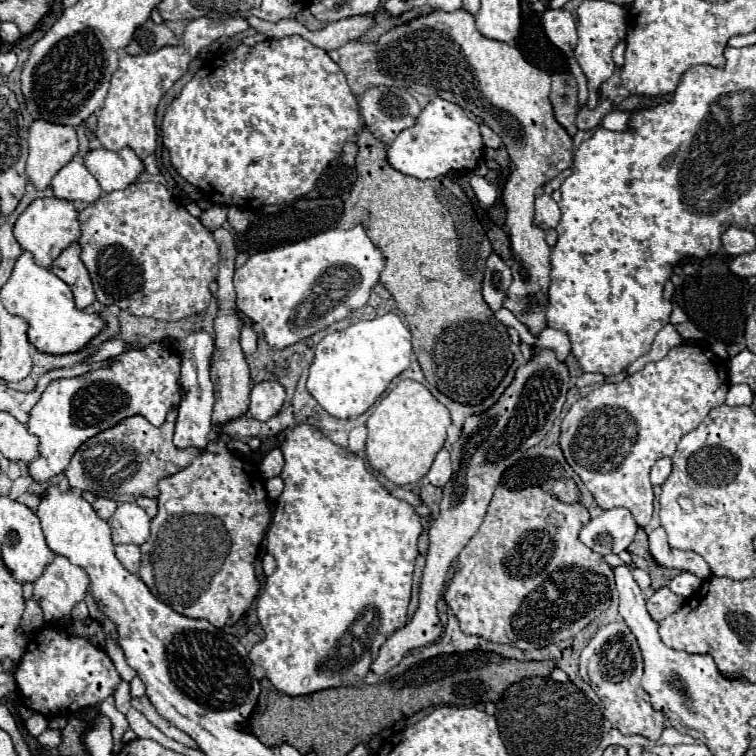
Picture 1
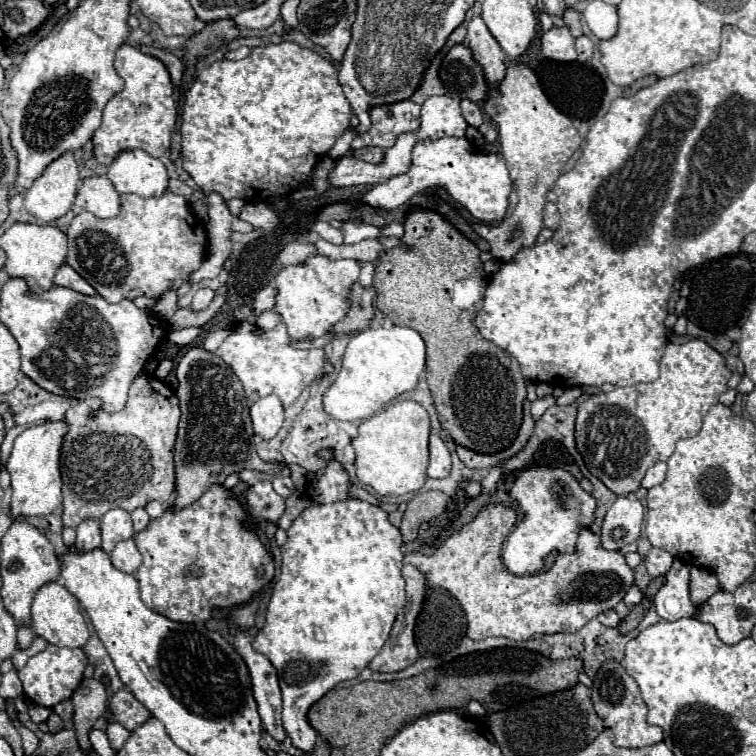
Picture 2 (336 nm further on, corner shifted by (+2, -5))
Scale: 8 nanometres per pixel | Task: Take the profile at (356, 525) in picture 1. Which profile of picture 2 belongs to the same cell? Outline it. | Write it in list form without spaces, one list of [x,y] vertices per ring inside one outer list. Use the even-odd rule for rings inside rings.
[[[338,461],[316,473],[316,481],[308,487],[306,495],[318,503],[308,507],[288,529],[288,541],[282,547],[280,577],[268,603],[266,625],[254,639],[254,649],[264,653],[278,671],[284,711],[282,723],[286,735],[302,751],[310,751],[318,733],[308,723],[308,709],[324,697],[334,685],[360,675],[364,667],[378,655],[386,643],[398,609],[406,605],[406,591],[402,581],[402,535],[388,521],[386,511],[366,501],[348,499],[350,477]]]

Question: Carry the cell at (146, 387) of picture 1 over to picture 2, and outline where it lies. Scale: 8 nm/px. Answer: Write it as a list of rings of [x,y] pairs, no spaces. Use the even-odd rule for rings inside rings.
[[[52,421],[44,425],[34,425],[22,431],[14,449],[6,461],[6,469],[12,479],[12,519],[18,517],[46,517],[62,505],[62,477],[60,477],[60,447],[66,435],[64,421]]]

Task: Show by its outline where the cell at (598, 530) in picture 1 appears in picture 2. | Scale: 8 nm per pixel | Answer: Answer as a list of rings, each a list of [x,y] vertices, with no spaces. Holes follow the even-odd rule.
[[[618,497],[614,505],[608,509],[602,523],[602,547],[604,549],[620,549],[626,543],[634,543],[640,537],[644,507],[632,497]]]

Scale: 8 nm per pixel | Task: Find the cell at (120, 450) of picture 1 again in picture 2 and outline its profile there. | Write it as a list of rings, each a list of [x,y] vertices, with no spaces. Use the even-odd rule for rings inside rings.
[[[138,375],[130,387],[128,403],[122,413],[102,413],[98,401],[84,399],[68,407],[64,413],[64,423],[68,425],[68,433],[64,435],[60,449],[60,473],[62,473],[62,495],[64,495],[64,527],[78,527],[84,519],[100,519],[106,511],[120,507],[132,513],[138,507],[146,507],[148,501],[168,503],[174,495],[174,437],[178,431],[180,407],[174,391],[164,385],[154,375]]]

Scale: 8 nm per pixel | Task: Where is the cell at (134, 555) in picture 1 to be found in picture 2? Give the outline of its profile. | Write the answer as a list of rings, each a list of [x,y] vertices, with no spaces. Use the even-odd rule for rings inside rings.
[[[126,539],[126,541],[120,541],[114,551],[110,553],[110,561],[116,569],[124,571],[124,573],[134,573],[140,563],[142,563],[142,555],[136,547],[136,541],[134,539]]]

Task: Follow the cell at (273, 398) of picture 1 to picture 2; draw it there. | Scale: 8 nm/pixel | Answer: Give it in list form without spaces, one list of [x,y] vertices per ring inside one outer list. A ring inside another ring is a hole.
[[[268,395],[258,399],[250,407],[250,417],[252,417],[252,427],[254,433],[260,435],[262,439],[272,439],[280,431],[284,423],[284,407],[278,401],[278,397]]]

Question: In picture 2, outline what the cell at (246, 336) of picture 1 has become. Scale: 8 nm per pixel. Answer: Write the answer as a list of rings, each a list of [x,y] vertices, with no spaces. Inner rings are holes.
[[[268,309],[268,311],[264,311],[264,313],[260,313],[260,315],[258,315],[256,325],[258,325],[258,327],[262,327],[262,329],[274,329],[280,321],[282,321],[280,313],[278,313],[276,309]]]

